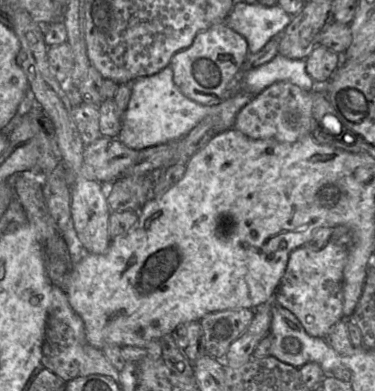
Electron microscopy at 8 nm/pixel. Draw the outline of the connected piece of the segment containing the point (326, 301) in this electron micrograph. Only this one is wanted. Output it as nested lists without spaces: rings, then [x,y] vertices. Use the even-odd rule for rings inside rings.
[[[331,241],[322,249],[301,246],[289,256],[273,303],[291,311],[310,336],[325,338],[330,328],[344,318],[344,267],[347,257],[348,248]]]

